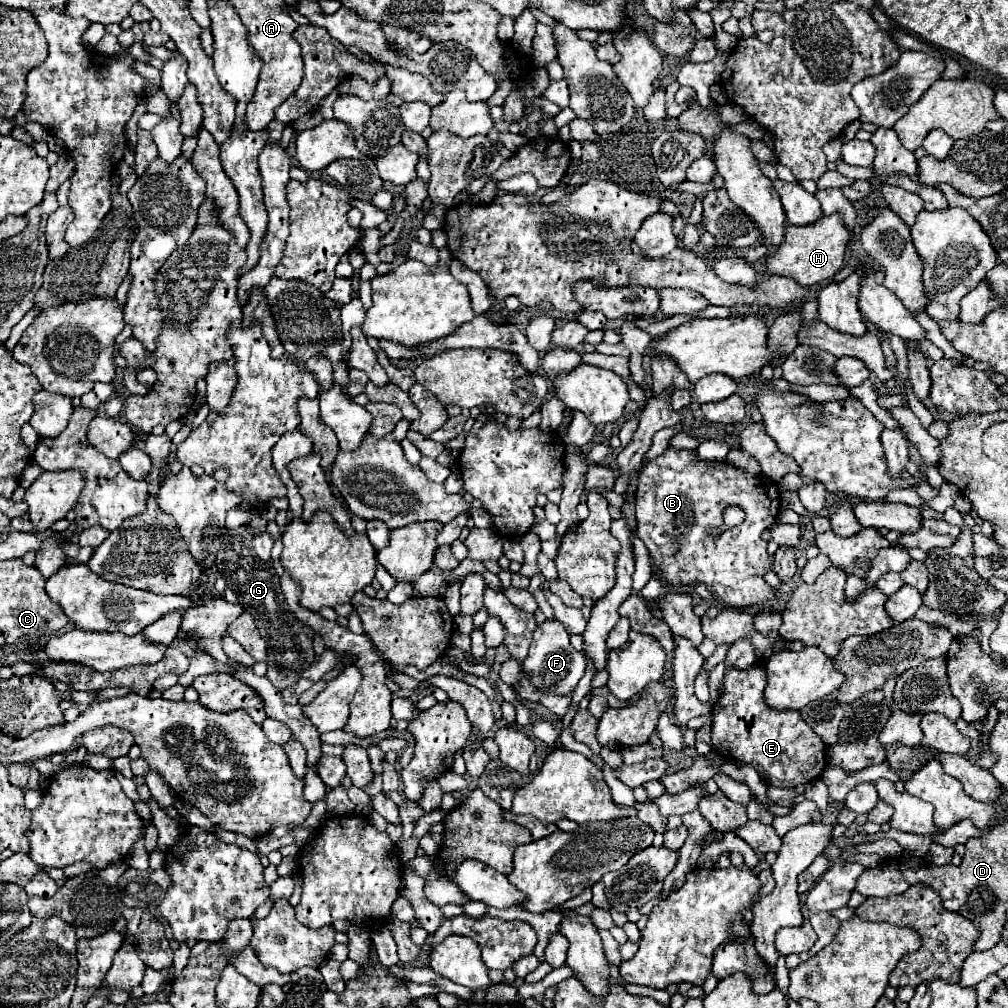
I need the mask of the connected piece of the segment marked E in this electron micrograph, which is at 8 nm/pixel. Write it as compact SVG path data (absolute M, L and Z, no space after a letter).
M754 663L748 669L726 669L724 691L712 707L712 747L722 757L752 765L768 775L774 787L806 785L826 767L826 745L804 723L798 711L776 711L764 703L766 669Z

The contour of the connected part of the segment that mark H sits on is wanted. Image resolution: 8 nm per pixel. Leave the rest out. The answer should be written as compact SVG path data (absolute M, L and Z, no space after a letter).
M840 213L822 217L818 223L806 227L788 225L782 247L778 247L774 253L768 255L766 275L784 275L794 279L796 283L802 283L802 287L812 287L816 283L830 281L844 263L844 251L848 241L850 241L850 233Z

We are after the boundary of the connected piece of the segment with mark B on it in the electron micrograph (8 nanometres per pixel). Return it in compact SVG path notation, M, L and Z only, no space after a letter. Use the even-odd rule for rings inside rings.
M668 447L656 459L644 463L638 475L636 489L636 535L644 541L650 551L650 557L660 571L662 579L670 583L674 591L690 591L694 583L706 583L712 591L714 601L720 607L750 607L760 603L772 603L776 593L764 581L764 573L770 571L770 555L766 551L766 541L762 539L762 531L768 529L780 511L780 491L772 479L766 475L750 475L726 461L704 461L696 451ZM728 505L736 505L744 509L746 519L742 525L724 531L718 539L710 537L706 529L720 527L724 523L722 513Z

